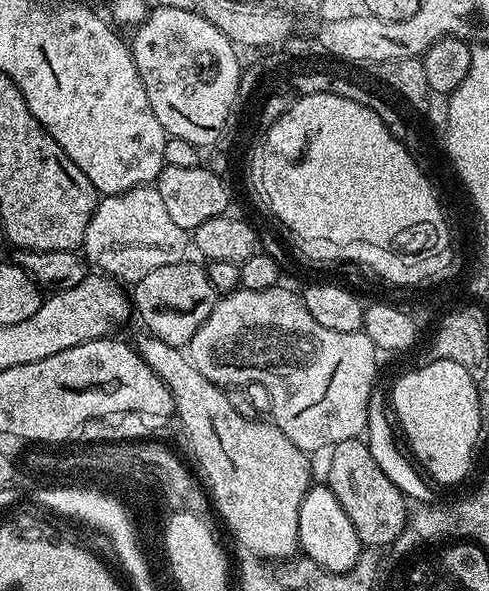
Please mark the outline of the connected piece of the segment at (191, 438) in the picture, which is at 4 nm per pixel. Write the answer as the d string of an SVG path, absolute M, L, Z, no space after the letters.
M146 334L145 339L139 341L136 340L135 346L137 352L143 357L143 361L147 361L147 365L151 365L151 369L155 369L155 373L162 381L167 385L167 389L171 393L173 398L173 405L175 408L176 418L181 418L181 427L185 430L185 439L189 442L189 447L193 450L193 455L197 458L197 463L201 466L201 471L205 474L205 479L209 482L207 484L207 491L213 499L221 499L221 506L229 509L227 518L233 528L236 528L237 535L241 536L241 539L245 540L245 543L249 544L249 547L254 551L264 552L265 555L282 555L283 558L288 559L292 556L296 556L299 551L299 544L297 541L297 534L299 533L299 509L303 505L303 497L309 492L311 486L311 480L309 480L309 459L310 456L306 452L301 451L294 445L293 442L278 429L276 423L272 421L266 421L264 423L261 417L256 419L248 419L242 417L240 413L235 409L235 405L231 405L228 394L217 384L212 383L207 377L203 377L203 373L199 373L199 369L195 369L193 364L189 362L186 352L179 347L172 347L167 345L167 341L157 339L151 334Z

